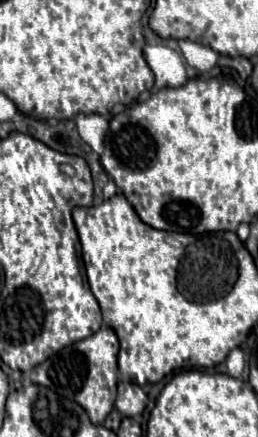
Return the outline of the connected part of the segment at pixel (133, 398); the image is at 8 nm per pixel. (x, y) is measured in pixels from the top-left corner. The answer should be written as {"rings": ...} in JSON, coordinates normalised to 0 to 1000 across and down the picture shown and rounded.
{"rings":[[[457,876],[457,904],[450,904],[442,931],[488,950],[527,954],[558,941],[574,906],[547,883],[527,876]]]}

